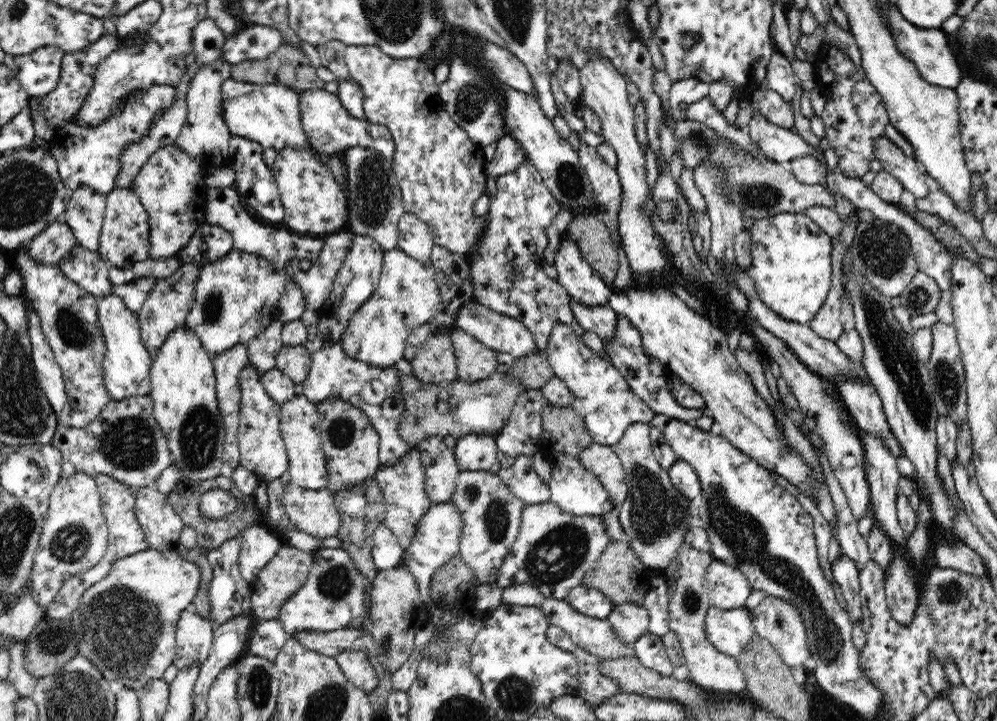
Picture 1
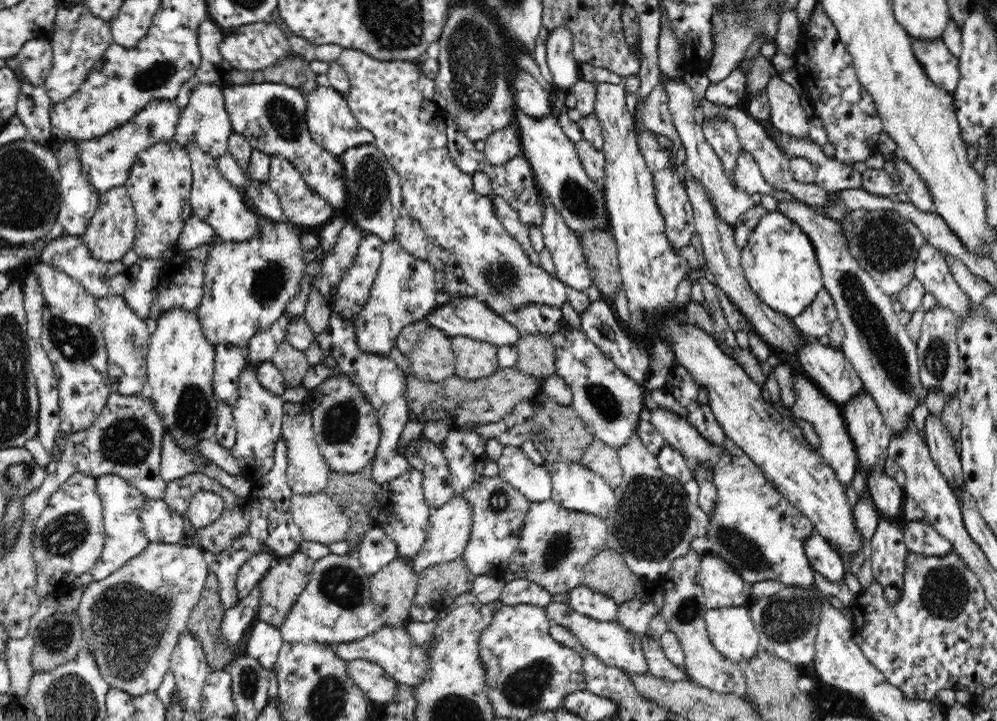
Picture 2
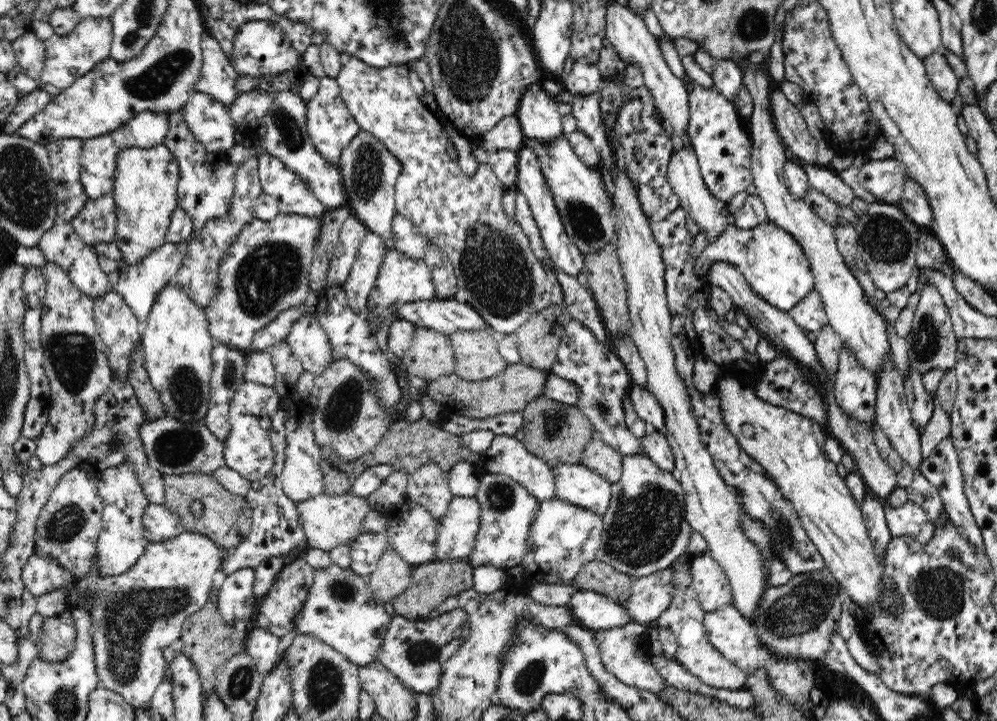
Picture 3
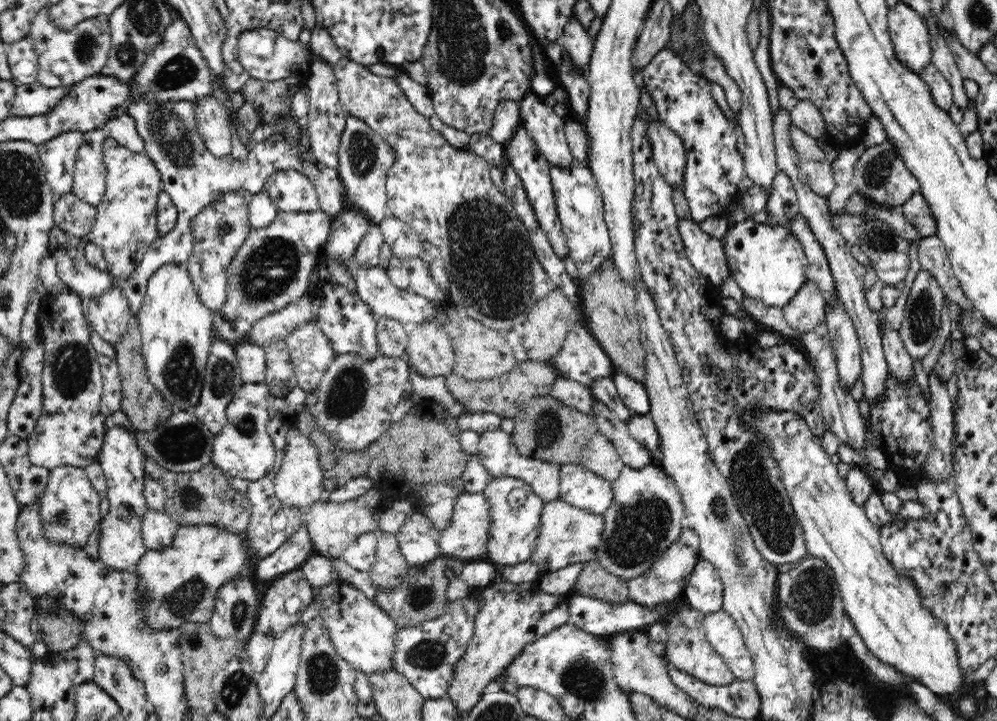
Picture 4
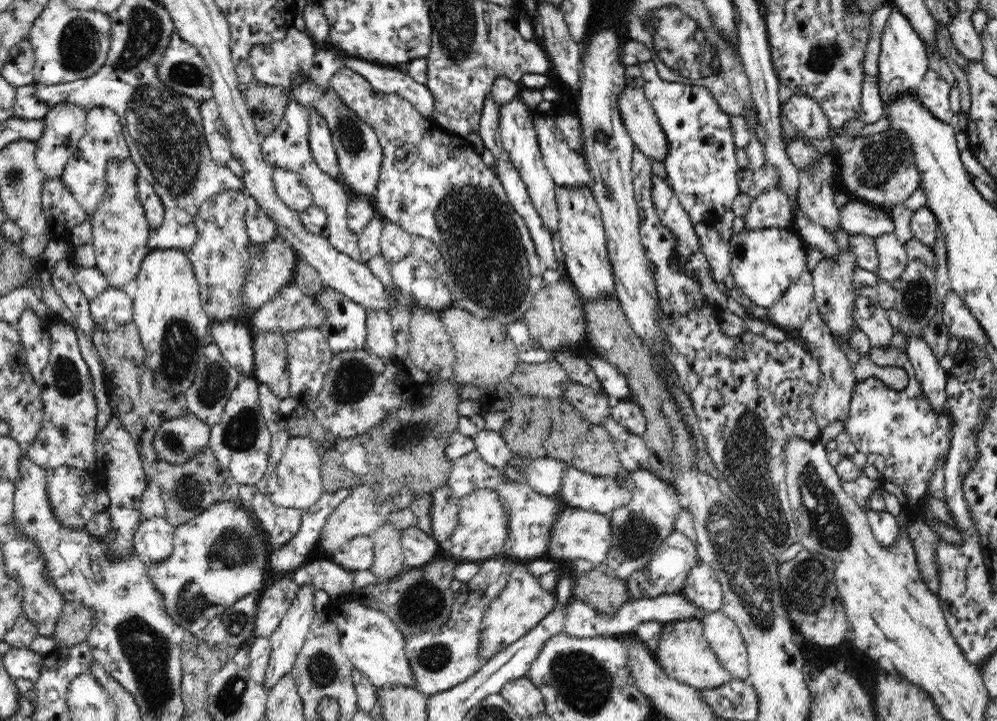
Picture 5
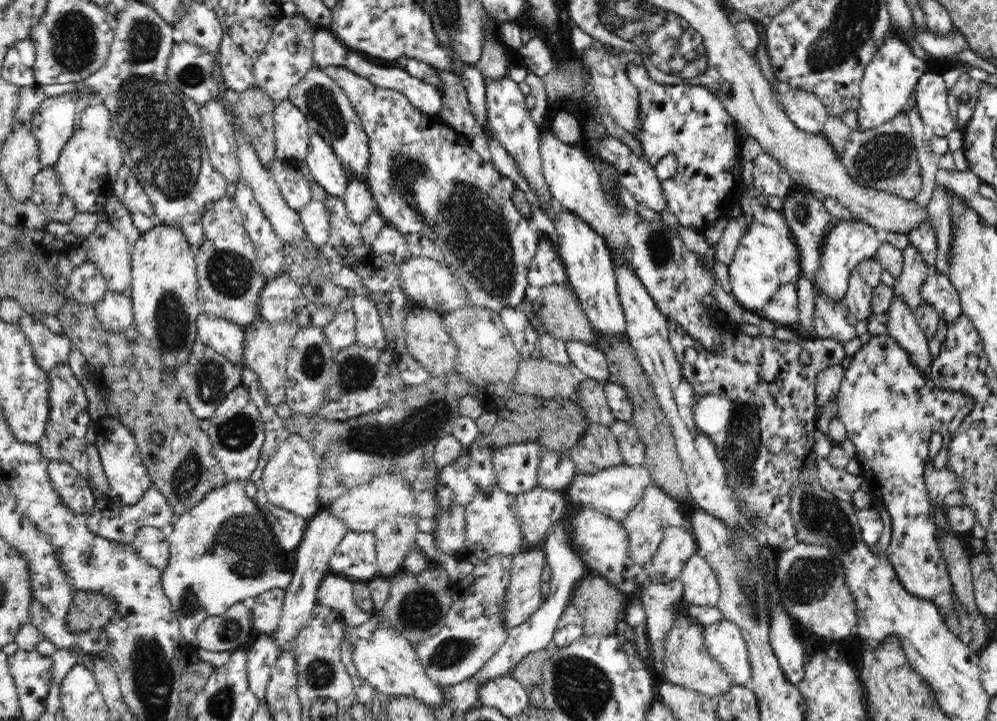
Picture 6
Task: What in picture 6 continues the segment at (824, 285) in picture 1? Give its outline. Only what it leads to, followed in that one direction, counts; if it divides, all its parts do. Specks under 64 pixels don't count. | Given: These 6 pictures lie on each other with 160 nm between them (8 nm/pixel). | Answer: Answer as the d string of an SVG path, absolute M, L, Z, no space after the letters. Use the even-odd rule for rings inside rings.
M744 190L740 192L737 200L740 202L740 215L748 221L748 226L746 226L746 230L738 242L730 264L727 264L730 292L744 309L759 313L782 285L794 283L800 277L798 249L780 211L765 206L758 197L750 197Z

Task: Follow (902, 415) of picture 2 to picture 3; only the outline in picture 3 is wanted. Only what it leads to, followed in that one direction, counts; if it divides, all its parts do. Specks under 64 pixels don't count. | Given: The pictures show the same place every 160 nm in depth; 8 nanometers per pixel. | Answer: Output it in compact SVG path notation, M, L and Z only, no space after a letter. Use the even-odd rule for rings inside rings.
M732 52L726 59L734 61L740 67L742 86L750 93L752 112L744 119L751 144L750 171L756 192L765 204L766 218L789 232L798 241L809 260L814 277L814 289L820 295L829 325L840 335L843 346L847 346L856 355L860 365L864 365L874 376L881 370L884 354L890 350L886 324L882 316L866 303L858 280L848 269L842 253L838 251L832 226L816 216L815 211L804 200L794 199L788 192L783 176L787 164L786 156L770 108L771 94L776 84L770 77L766 65L751 63L746 54Z

